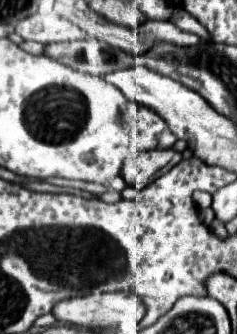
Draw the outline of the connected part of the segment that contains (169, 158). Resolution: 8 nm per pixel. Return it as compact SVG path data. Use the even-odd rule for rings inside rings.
M168 148L168 150L148 150L138 156L130 156L124 162L122 176L128 186L142 192L148 184L152 184L158 176L166 172L166 168L178 164L182 160L182 154Z

